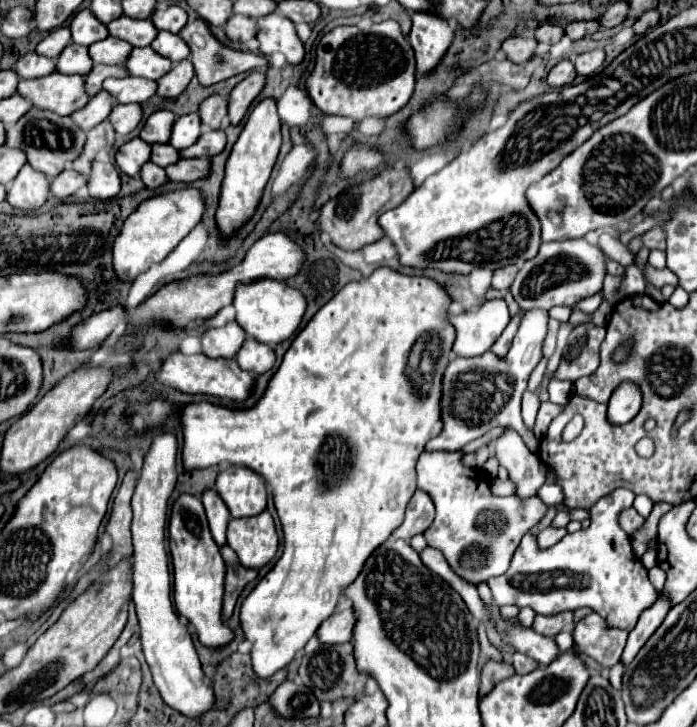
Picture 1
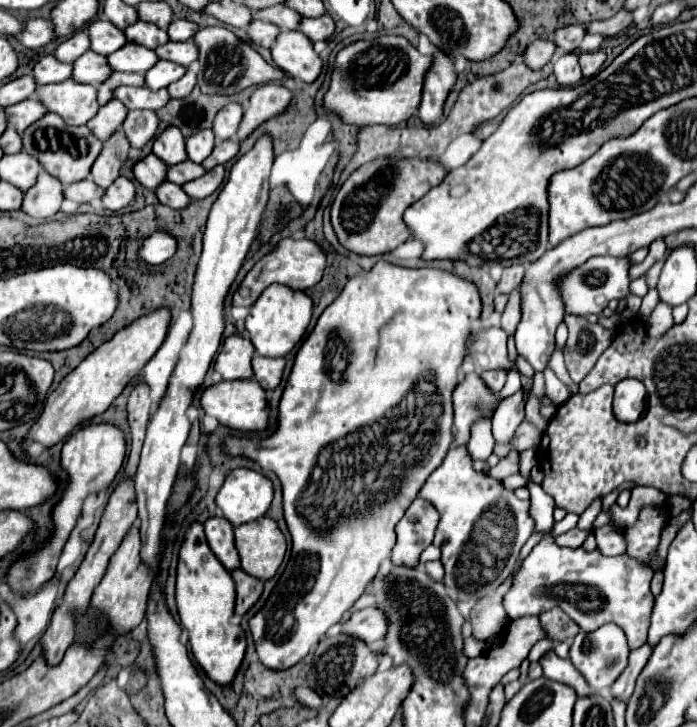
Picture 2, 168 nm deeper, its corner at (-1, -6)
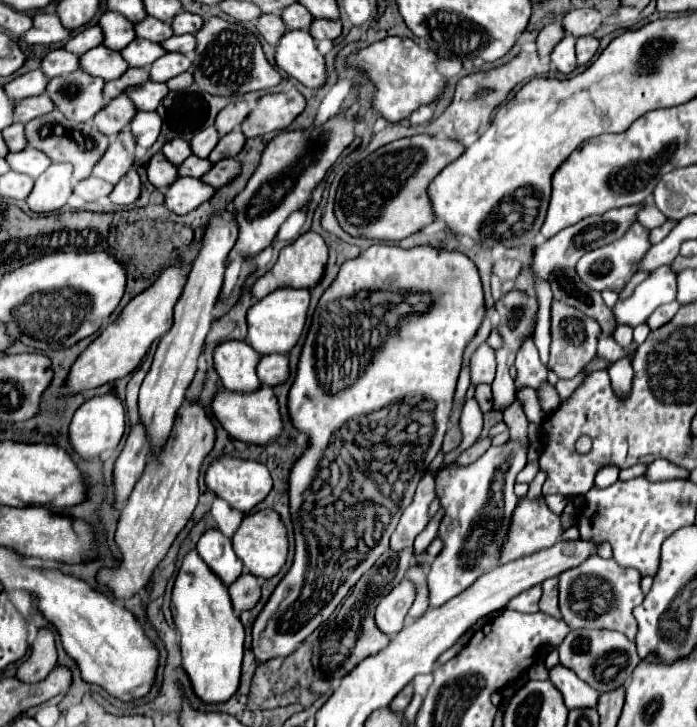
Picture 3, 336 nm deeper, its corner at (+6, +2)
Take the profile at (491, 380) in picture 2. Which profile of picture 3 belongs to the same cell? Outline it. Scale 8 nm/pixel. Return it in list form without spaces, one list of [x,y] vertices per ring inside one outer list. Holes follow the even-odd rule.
[[[481,386],[475,390],[475,400],[483,412],[493,412],[493,392],[491,386]]]

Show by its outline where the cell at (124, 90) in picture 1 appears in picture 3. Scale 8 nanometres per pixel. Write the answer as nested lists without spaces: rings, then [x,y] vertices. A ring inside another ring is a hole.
[[[149,80],[139,88],[131,88],[127,94],[137,104],[137,110],[155,110],[159,106],[159,102],[167,96],[167,92],[169,92],[167,84]]]

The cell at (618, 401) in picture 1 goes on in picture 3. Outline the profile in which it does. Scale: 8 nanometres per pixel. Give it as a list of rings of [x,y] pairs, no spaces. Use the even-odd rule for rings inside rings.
[[[629,354],[609,366],[609,376],[611,376],[613,388],[617,390],[619,396],[625,396],[625,392],[629,392],[629,388],[631,388],[631,380],[633,380],[631,360],[633,360],[633,354]]]

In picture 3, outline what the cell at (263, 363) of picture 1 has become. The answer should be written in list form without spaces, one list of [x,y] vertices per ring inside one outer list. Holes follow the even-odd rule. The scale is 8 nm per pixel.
[[[285,354],[263,356],[257,366],[259,380],[265,386],[281,386],[289,378],[289,360]]]

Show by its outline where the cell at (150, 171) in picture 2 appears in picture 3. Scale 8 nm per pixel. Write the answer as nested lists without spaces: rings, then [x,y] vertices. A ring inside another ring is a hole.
[[[157,152],[149,164],[147,164],[147,176],[149,176],[149,182],[155,186],[155,188],[169,188],[177,178],[177,166],[171,164],[161,152]]]

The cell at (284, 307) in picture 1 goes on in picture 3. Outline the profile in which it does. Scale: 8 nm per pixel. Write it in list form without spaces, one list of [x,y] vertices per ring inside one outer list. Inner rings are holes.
[[[279,288],[277,292],[265,296],[257,304],[251,306],[247,312],[247,326],[249,326],[249,344],[259,354],[287,354],[301,338],[305,328],[309,308],[309,290],[307,288]]]

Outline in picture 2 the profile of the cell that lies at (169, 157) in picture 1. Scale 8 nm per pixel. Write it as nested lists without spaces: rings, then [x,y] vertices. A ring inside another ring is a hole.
[[[184,160],[180,164],[174,164],[174,166],[168,166],[168,172],[166,172],[166,178],[178,186],[182,186],[184,182],[188,180],[194,180],[194,178],[200,178],[206,170],[196,164],[196,162],[190,162],[190,160]]]

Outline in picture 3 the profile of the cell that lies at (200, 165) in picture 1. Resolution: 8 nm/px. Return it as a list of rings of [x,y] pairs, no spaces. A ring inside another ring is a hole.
[[[225,158],[225,160],[219,160],[213,166],[213,170],[209,170],[209,174],[205,174],[201,180],[211,184],[213,188],[221,188],[231,180],[235,180],[239,174],[241,174],[241,162],[237,158]]]

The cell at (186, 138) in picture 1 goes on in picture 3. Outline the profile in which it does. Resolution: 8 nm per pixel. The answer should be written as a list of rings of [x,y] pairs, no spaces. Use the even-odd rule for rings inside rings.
[[[209,126],[201,132],[197,132],[197,136],[193,136],[191,150],[199,158],[207,158],[211,154],[211,150],[217,146],[217,142],[219,142],[219,132],[215,130],[215,126]]]

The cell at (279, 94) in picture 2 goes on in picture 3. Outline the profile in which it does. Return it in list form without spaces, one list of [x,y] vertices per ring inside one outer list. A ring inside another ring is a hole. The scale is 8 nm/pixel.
[[[297,88],[279,94],[261,96],[257,106],[241,124],[241,132],[247,138],[255,138],[267,132],[285,130],[305,108],[305,98]]]

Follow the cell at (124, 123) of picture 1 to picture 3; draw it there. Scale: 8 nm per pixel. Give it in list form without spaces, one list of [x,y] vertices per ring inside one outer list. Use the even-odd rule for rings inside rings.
[[[137,112],[137,116],[133,118],[131,124],[133,136],[137,140],[137,144],[141,148],[149,148],[155,144],[159,132],[161,132],[161,118],[157,116],[157,112]]]

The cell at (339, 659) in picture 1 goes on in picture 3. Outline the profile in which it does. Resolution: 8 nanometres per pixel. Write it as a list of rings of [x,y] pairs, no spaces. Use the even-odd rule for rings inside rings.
[[[405,548],[401,552],[385,552],[379,564],[375,564],[365,576],[361,576],[361,580],[343,600],[337,616],[325,622],[319,630],[319,636],[315,640],[315,650],[313,650],[313,666],[319,678],[341,680],[361,660],[377,654],[391,642],[389,636],[383,634],[375,624],[375,608],[383,592],[389,592],[395,584],[399,584],[411,564],[413,564],[413,548]]]

